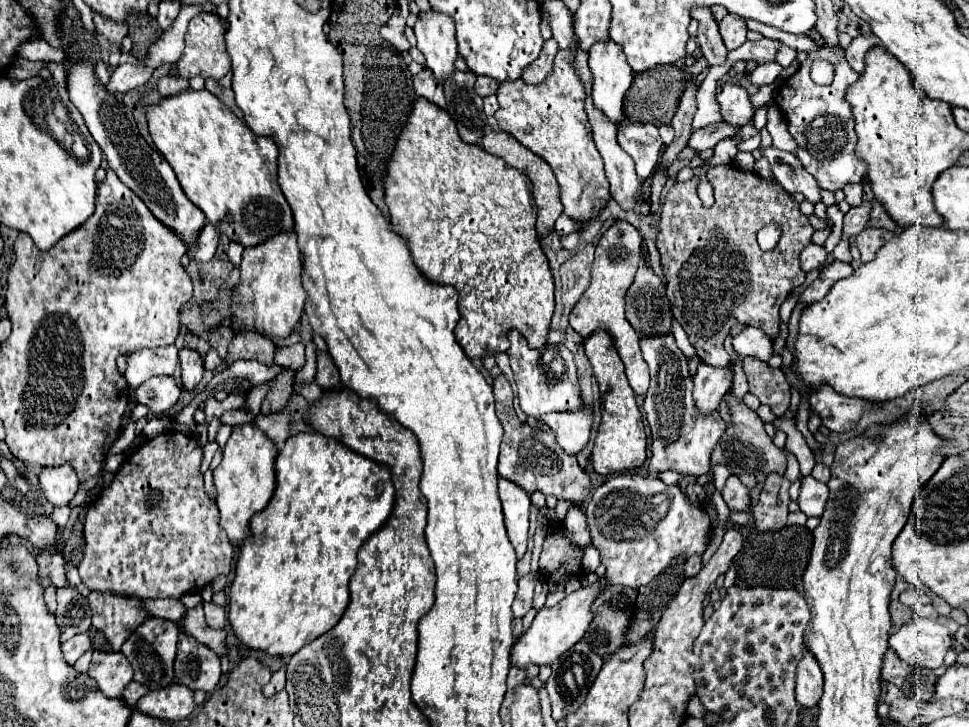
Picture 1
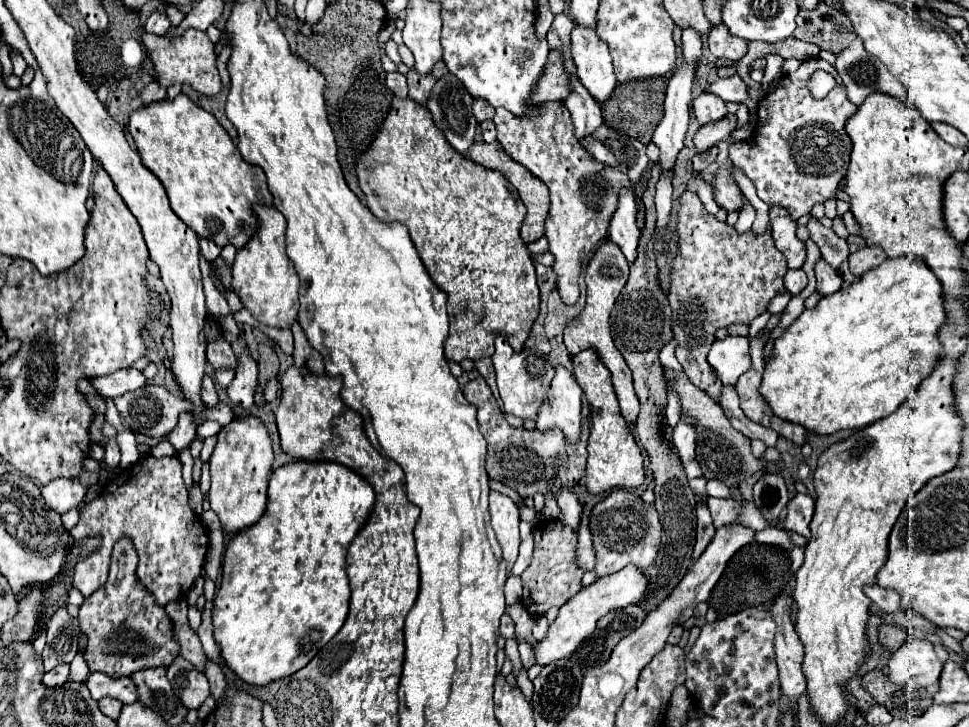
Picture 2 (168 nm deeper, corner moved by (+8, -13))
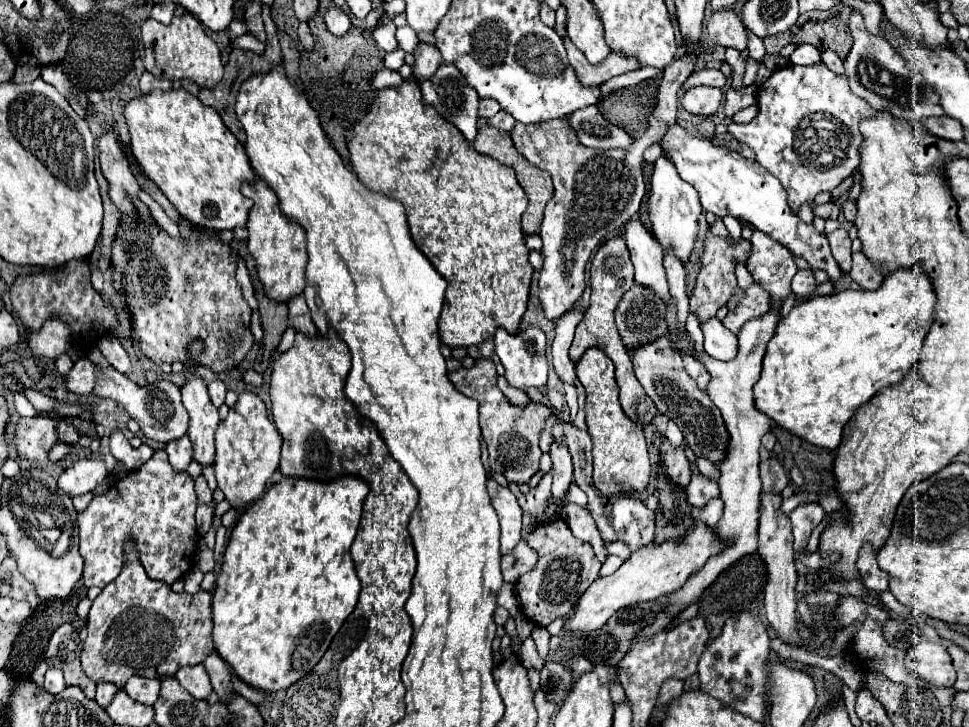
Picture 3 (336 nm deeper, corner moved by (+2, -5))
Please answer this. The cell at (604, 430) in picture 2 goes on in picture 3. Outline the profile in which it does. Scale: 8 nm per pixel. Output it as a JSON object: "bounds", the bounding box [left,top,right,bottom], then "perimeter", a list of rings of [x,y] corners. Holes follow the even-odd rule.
{"bounds":[576,347,650,495],"perimeter":[[[592,347],[588,349],[576,365],[576,377],[586,389],[586,425],[592,437],[592,457],[594,457],[594,487],[604,495],[622,495],[644,491],[650,481],[650,459],[648,445],[642,427],[626,419],[620,401],[618,385],[614,381],[614,365],[604,355],[604,351]]]}

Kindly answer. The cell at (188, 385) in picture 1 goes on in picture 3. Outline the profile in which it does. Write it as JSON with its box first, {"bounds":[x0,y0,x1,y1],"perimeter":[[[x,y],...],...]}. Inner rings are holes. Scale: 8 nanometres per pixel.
{"bounds":[166,437,192,471],"perimeter":[[[182,437],[180,441],[172,441],[170,445],[166,445],[166,453],[170,459],[170,465],[174,467],[174,471],[184,471],[188,469],[190,461],[192,461],[192,445],[188,437]]]}

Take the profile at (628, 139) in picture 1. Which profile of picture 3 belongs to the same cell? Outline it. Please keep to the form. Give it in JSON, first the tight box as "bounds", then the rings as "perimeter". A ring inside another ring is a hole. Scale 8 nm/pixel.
{"bounds":[568,105,632,149],"perimeter":[[[596,105],[568,115],[568,125],[576,131],[576,135],[580,137],[580,143],[584,143],[584,147],[628,149],[632,145],[630,135],[620,127],[612,127],[612,123],[608,123],[600,115]]]}

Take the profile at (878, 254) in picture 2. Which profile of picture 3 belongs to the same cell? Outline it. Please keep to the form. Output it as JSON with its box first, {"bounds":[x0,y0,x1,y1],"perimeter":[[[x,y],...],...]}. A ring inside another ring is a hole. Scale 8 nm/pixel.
{"bounds":[850,253,882,291],"perimeter":[[[854,253],[852,255],[852,271],[850,277],[866,291],[874,291],[882,285],[882,275],[880,271],[868,261],[868,257],[864,253]]]}

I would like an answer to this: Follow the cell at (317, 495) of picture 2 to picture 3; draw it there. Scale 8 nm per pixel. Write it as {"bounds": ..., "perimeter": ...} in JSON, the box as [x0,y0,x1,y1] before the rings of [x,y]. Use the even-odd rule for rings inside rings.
{"bounds":[210,477,368,691],"perimeter":[[[340,477],[332,483],[282,479],[264,497],[248,505],[238,519],[224,551],[210,607],[214,649],[246,685],[262,691],[288,689],[314,669],[346,617],[354,611],[360,579],[350,557],[350,545],[360,525],[366,495],[368,487],[358,477]]]}

